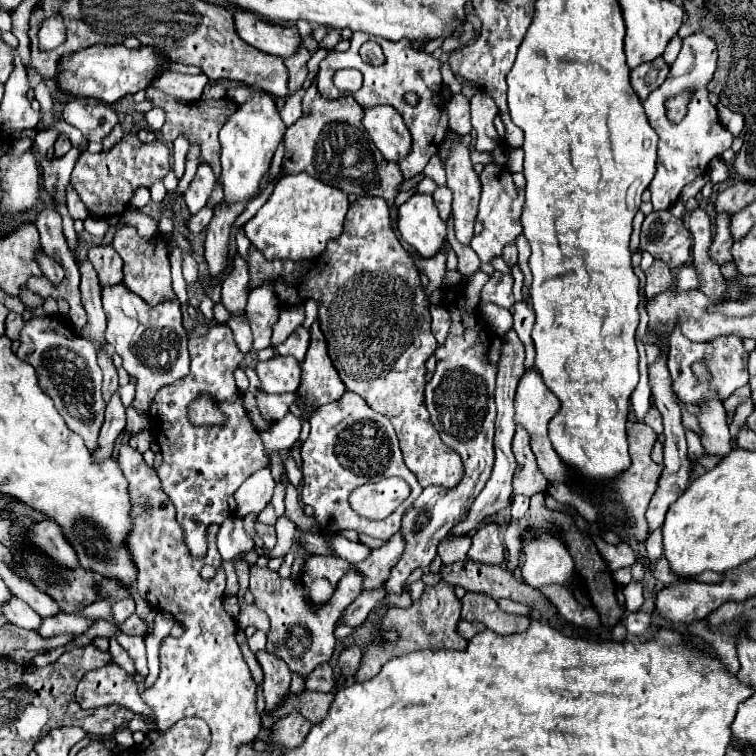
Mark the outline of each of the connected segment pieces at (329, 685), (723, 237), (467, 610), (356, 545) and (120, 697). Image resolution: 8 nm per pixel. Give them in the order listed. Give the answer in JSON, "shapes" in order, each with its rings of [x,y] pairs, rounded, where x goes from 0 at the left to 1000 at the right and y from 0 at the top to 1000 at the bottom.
{"shapes":[[[[434,876],[426,881],[418,881],[407,894],[405,894],[405,913],[421,913],[421,915],[437,915],[442,910],[442,886]]],[[[947,283],[947,307],[944,307],[944,320],[939,328],[939,339],[955,352],[960,344],[968,344],[966,328],[971,317],[966,315],[966,286],[963,283]]],[[[619,783],[611,791],[611,820],[638,823],[638,825],[643,825],[643,831],[648,831],[651,836],[664,839],[664,841],[696,836],[701,828],[701,817],[664,810],[659,804],[656,794],[638,783],[635,786]]],[[[444,706],[444,709],[439,712],[437,722],[439,722],[439,728],[442,728],[444,735],[460,741],[463,746],[481,743],[481,741],[489,735],[489,730],[492,730],[489,722],[484,722],[484,720],[479,720],[479,717],[463,717],[463,714],[458,714],[458,712],[450,709],[450,706]]],[[[151,876],[111,894],[101,913],[101,929],[111,938],[156,931],[181,944],[201,947],[201,939],[193,939],[183,918],[177,894]]]]}

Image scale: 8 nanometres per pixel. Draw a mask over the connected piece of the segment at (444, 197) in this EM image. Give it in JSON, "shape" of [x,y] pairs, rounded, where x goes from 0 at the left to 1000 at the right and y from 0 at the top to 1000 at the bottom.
{"shape":[[[590,246],[587,249],[577,249],[574,267],[577,267],[577,275],[579,275],[582,286],[587,291],[593,291],[595,280],[598,280],[598,254],[595,254],[595,249],[590,249]]]}

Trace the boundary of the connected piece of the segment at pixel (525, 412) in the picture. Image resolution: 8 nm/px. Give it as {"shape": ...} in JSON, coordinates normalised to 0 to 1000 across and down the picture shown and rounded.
{"shape":[[[706,487],[696,489],[690,495],[690,500],[688,500],[688,508],[685,508],[685,516],[683,516],[683,526],[680,526],[680,542],[683,542],[680,556],[683,556],[683,561],[688,561],[688,563],[693,563],[698,569],[698,574],[701,574],[701,590],[704,590],[704,598],[709,601],[712,619],[717,622],[717,627],[728,638],[746,638],[746,640],[751,640],[759,648],[759,643],[757,643],[757,627],[743,614],[743,608],[733,598],[733,593],[728,587],[728,579],[725,579],[725,558],[738,545],[738,540],[741,540],[741,529],[733,521],[728,521],[728,516],[720,508],[717,497]]]}

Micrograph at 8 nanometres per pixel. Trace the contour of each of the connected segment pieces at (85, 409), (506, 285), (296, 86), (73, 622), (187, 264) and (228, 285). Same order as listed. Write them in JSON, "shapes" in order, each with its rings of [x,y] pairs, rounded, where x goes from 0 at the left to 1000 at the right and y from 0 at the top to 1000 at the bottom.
{"shapes":[[[[50,418],[34,426],[21,468],[26,476],[45,484],[53,513],[71,529],[74,542],[87,556],[90,566],[111,579],[116,595],[124,595],[130,569],[138,558],[135,489],[127,479],[124,455],[101,444],[85,418]]],[[[651,360],[651,368],[643,373],[643,378],[635,386],[635,399],[653,399],[664,407],[680,405],[680,389],[677,389],[680,368],[675,362]]],[[[399,63],[399,69],[394,69],[389,77],[378,77],[378,90],[384,95],[384,106],[381,106],[381,119],[384,124],[392,124],[399,119],[399,111],[407,103],[407,90],[405,82],[410,77],[410,69],[405,63]]],[[[79,810],[69,817],[58,817],[53,831],[50,831],[50,839],[56,844],[69,844],[69,841],[77,841],[77,839],[85,839],[85,836],[98,836],[103,841],[103,839],[114,836],[122,828],[122,823],[124,820],[108,817],[103,810],[95,810],[95,812]]],[[[243,336],[241,360],[243,360],[243,370],[246,370],[249,378],[262,370],[262,347],[259,347],[254,339],[249,339],[249,336]]],[[[312,336],[307,362],[302,362],[294,373],[294,402],[307,418],[315,418],[323,415],[325,397],[328,397],[328,352]]]]}

